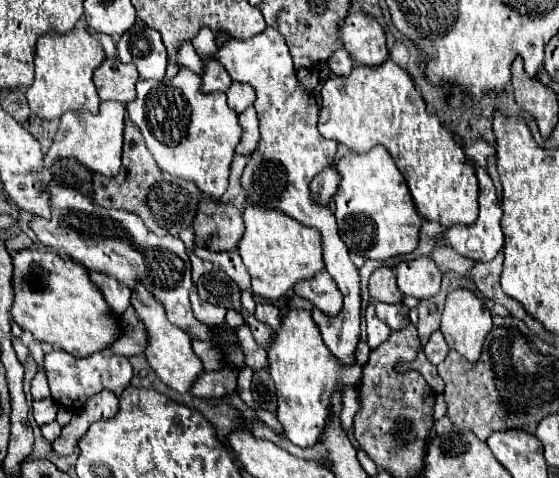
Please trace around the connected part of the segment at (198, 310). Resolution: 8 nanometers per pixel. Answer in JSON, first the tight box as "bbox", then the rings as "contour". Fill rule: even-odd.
{"bbox":[191,286,227,326],"contour":[[[193,286],[191,290],[191,306],[193,306],[193,314],[197,316],[199,322],[207,324],[207,326],[221,326],[225,322],[225,314],[227,314],[227,308],[221,308],[221,306],[213,306],[209,302],[201,302],[201,298],[197,296],[197,290]]]}

